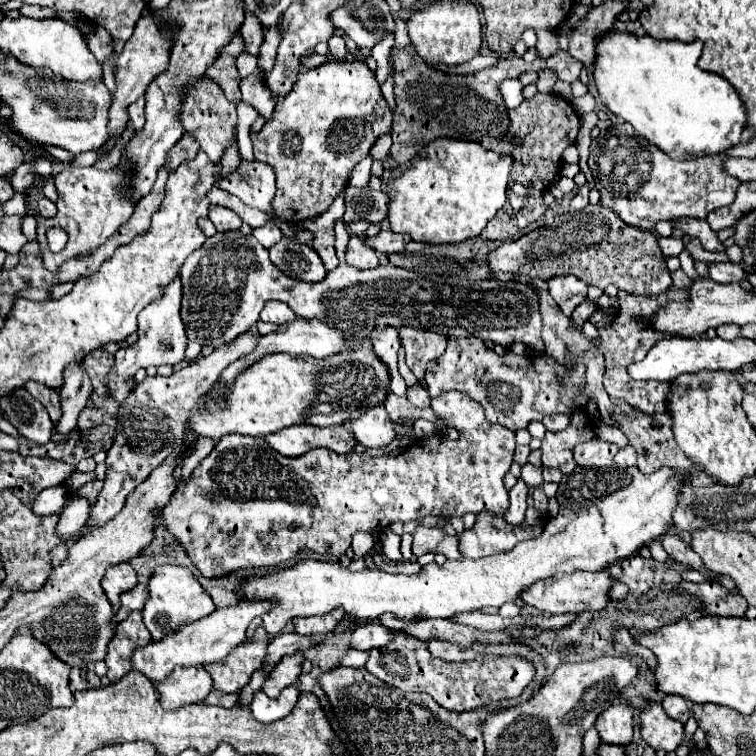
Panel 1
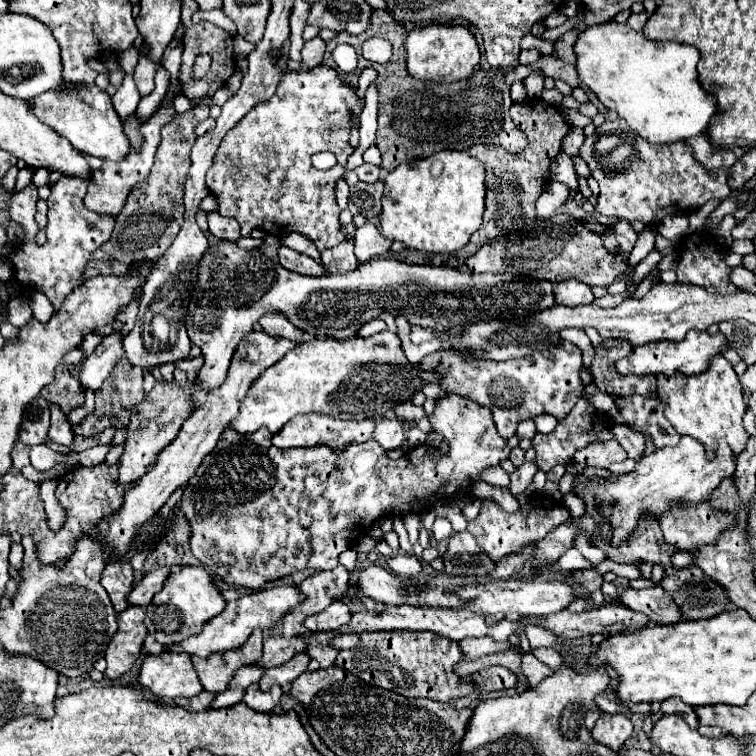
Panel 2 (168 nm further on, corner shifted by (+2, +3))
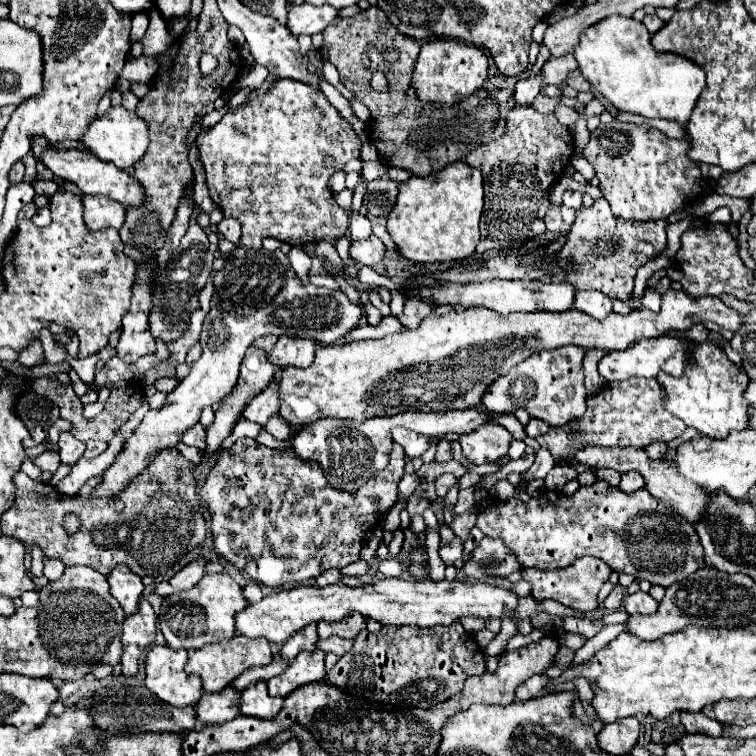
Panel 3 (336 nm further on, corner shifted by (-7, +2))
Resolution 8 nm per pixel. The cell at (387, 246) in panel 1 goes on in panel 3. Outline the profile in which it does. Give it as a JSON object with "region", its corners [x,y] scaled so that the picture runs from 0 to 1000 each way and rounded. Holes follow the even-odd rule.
{"region":[[[489,311],[487,316],[466,319],[466,324],[463,324],[463,340],[476,345],[479,351],[487,351],[487,353],[503,348],[505,340],[508,340],[508,332],[511,329],[508,329],[505,319],[495,311]]]}

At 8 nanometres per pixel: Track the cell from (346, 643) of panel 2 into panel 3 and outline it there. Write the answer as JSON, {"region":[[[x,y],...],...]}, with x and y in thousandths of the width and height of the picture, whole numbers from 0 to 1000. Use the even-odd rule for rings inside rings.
{"region":[[[437,843],[437,845],[423,845],[421,848],[421,856],[431,864],[447,864],[447,866],[455,866],[458,861],[466,858],[466,848],[458,848],[452,843]]]}

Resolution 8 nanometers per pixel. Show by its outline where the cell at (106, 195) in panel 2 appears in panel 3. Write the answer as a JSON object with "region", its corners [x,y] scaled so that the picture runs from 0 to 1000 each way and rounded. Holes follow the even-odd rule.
{"region":[[[111,261],[111,295],[119,306],[140,300],[159,303],[164,298],[164,274],[143,261]]]}

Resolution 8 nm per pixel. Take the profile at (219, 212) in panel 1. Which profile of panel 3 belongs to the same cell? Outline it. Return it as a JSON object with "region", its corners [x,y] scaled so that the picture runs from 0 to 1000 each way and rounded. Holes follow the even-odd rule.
{"region":[[[294,290],[294,292],[288,295],[288,308],[291,308],[296,316],[302,316],[302,319],[315,321],[315,319],[317,319],[317,295],[315,295],[312,290]]]}

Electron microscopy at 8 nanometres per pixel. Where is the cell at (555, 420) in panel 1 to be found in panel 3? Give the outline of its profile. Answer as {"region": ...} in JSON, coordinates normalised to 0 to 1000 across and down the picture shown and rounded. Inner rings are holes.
{"region":[[[701,554],[701,560],[698,560],[693,567],[696,567],[696,575],[698,575],[698,578],[709,581],[712,575],[720,575],[720,573],[725,570],[725,560],[720,560],[720,557],[714,557],[714,554]]]}

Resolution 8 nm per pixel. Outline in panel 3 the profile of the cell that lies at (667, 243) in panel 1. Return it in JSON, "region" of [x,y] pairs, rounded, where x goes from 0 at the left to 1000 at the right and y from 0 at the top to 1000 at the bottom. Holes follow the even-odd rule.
{"region":[[[853,381],[849,403],[858,407],[861,411],[872,413],[874,407],[874,389],[866,382]]]}

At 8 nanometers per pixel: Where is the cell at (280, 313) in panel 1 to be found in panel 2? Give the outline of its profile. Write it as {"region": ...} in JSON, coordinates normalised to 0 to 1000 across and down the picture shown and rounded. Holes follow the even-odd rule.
{"region":[[[353,413],[353,418],[343,421],[343,429],[358,444],[374,444],[374,447],[382,447],[382,450],[390,450],[390,452],[401,450],[401,439],[396,434],[390,434],[380,423],[380,418],[369,418],[369,413],[366,415],[364,413]]]}

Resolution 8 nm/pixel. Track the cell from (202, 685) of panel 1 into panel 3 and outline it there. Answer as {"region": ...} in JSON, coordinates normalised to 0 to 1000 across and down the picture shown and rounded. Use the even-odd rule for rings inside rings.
{"region":[[[222,853],[201,856],[193,869],[193,909],[209,919],[214,927],[230,935],[259,933],[267,922],[265,896],[249,893],[243,880],[249,874],[249,864],[243,858],[230,861]]]}

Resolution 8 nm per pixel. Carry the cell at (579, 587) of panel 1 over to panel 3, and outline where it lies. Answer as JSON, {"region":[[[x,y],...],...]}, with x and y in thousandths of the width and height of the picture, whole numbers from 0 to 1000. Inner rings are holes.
{"region":[[[505,766],[489,774],[458,776],[452,771],[431,776],[392,776],[384,782],[370,782],[362,790],[349,790],[344,798],[328,800],[312,813],[312,837],[325,843],[352,843],[354,848],[373,853],[386,837],[397,835],[407,824],[421,821],[452,821],[463,811],[476,811],[492,816],[505,827],[548,827],[548,829],[577,829],[595,827],[606,821],[608,813],[648,813],[664,816],[680,808],[685,790],[659,774],[622,771],[622,769],[548,769],[548,766]]]}

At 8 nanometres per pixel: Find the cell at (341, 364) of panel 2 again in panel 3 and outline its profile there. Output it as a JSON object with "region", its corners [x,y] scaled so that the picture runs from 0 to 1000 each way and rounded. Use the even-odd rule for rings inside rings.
{"region":[[[884,382],[878,390],[876,390],[876,409],[873,414],[862,414],[860,409],[841,409],[836,411],[833,417],[817,417],[817,414],[810,414],[804,417],[802,422],[791,425],[786,419],[778,419],[775,414],[767,414],[762,409],[757,411],[746,411],[746,414],[675,414],[675,417],[661,417],[656,411],[648,411],[643,406],[619,406],[619,409],[611,409],[611,411],[574,411],[571,417],[566,417],[550,435],[542,435],[542,438],[532,438],[532,440],[521,440],[519,446],[508,446],[508,448],[500,448],[500,451],[468,451],[468,454],[455,454],[455,456],[431,456],[431,459],[423,459],[418,462],[418,475],[410,485],[378,485],[373,488],[370,493],[370,549],[386,560],[386,562],[394,562],[394,565],[405,565],[421,554],[429,554],[429,552],[450,552],[450,554],[468,554],[468,557],[484,557],[489,552],[508,552],[508,549],[526,549],[532,544],[556,544],[561,536],[569,536],[574,544],[598,544],[598,541],[622,541],[622,538],[630,538],[630,536],[638,536],[635,525],[640,522],[640,515],[646,515],[646,509],[651,509],[651,504],[656,504],[656,499],[664,499],[667,493],[672,493],[672,488],[683,485],[685,480],[690,480],[693,475],[698,475],[704,467],[714,464],[714,462],[735,462],[735,459],[746,459],[746,456],[765,456],[770,462],[796,462],[796,464],[823,464],[828,462],[831,456],[836,456],[839,451],[844,451],[847,446],[876,446],[881,443],[881,438],[886,435],[913,435],[913,430],[921,430],[921,427],[934,427],[934,425],[944,425],[950,427],[952,433],[958,435],[966,435],[966,438],[974,438],[981,427],[981,417],[974,414],[971,409],[960,406],[950,393],[929,393],[929,396],[913,396],[907,388],[902,385],[889,385]]]}

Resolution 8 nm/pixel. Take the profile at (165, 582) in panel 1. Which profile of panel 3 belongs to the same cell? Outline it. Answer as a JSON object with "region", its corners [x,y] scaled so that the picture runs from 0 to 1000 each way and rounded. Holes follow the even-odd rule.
{"region":[[[299,758],[272,761],[249,782],[228,784],[217,792],[212,803],[212,835],[220,845],[220,853],[228,858],[267,858],[275,851],[291,851],[312,840],[310,816],[328,803],[328,795],[320,787],[320,776]]]}

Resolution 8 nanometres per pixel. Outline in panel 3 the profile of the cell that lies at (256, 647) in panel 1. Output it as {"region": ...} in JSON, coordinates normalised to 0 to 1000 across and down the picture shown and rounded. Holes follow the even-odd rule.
{"region":[[[312,840],[304,848],[291,848],[286,853],[272,853],[262,861],[251,861],[251,872],[246,877],[246,890],[257,890],[267,898],[267,909],[275,917],[288,917],[299,906],[304,906],[323,885],[336,882],[336,880],[354,880],[360,874],[360,858],[354,845],[341,843],[341,845],[328,845]]]}

